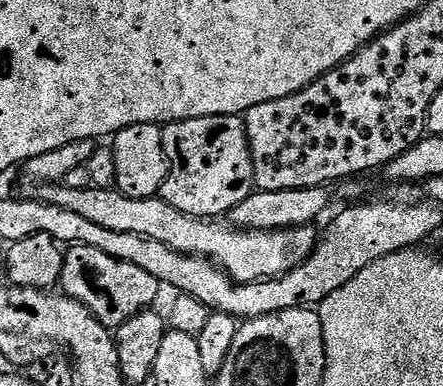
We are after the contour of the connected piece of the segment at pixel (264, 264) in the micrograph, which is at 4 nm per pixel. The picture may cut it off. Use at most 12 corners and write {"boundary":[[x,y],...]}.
{"boundary":[[47,183],[42,200],[109,231],[205,257],[240,283],[282,277],[310,225],[237,229],[159,195]]}

